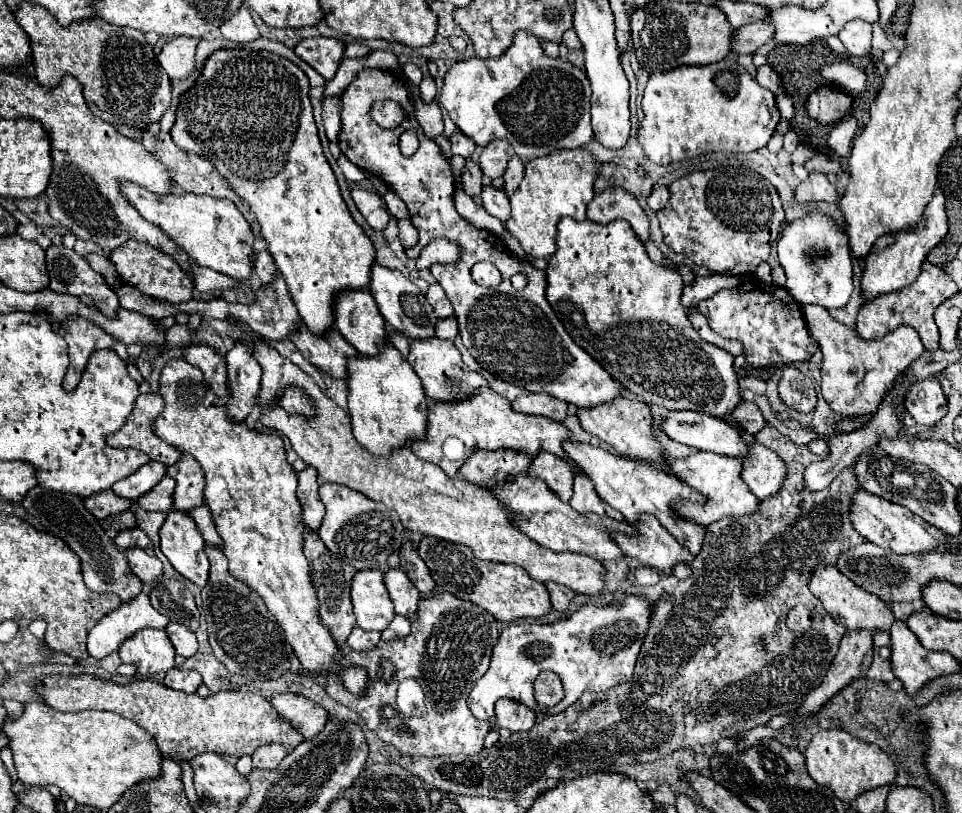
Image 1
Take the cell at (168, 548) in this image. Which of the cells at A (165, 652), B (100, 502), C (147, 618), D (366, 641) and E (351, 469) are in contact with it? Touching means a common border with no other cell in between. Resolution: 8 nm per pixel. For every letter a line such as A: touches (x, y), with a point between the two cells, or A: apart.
A: apart
B: apart
C: apart
D: apart
E: apart

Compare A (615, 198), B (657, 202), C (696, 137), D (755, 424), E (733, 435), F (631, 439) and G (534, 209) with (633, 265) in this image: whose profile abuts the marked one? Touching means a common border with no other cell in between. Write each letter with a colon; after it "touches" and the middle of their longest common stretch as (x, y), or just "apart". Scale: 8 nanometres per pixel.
A: touches (620, 219)
B: apart
C: apart
D: touches (734, 418)
E: touches (707, 413)
F: touches (638, 399)
G: touches (556, 231)

